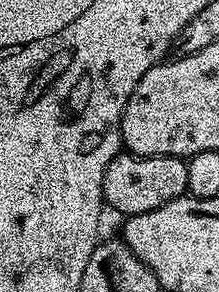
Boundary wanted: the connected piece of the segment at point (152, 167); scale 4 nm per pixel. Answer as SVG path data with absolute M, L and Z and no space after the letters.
M122 151L105 172L104 204L124 215L155 211L155 207L163 207L163 203L186 196L188 170L188 164L179 157L139 157L135 153Z

